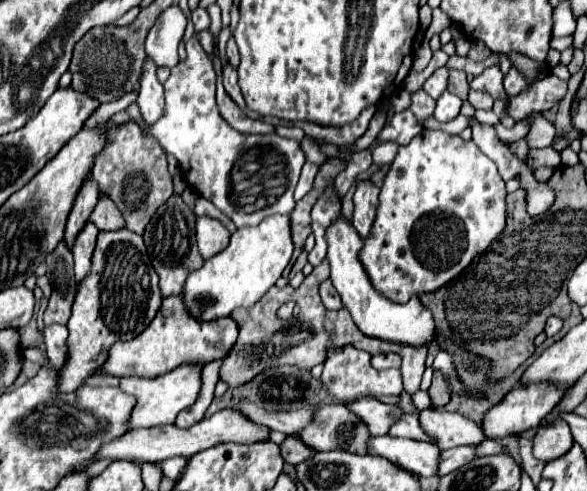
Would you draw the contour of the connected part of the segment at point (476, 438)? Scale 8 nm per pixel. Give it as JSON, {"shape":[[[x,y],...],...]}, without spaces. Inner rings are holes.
{"shape":[[[427,408],[419,414],[419,422],[425,434],[431,436],[443,450],[465,444],[481,444],[485,440],[479,424],[457,412]]]}

